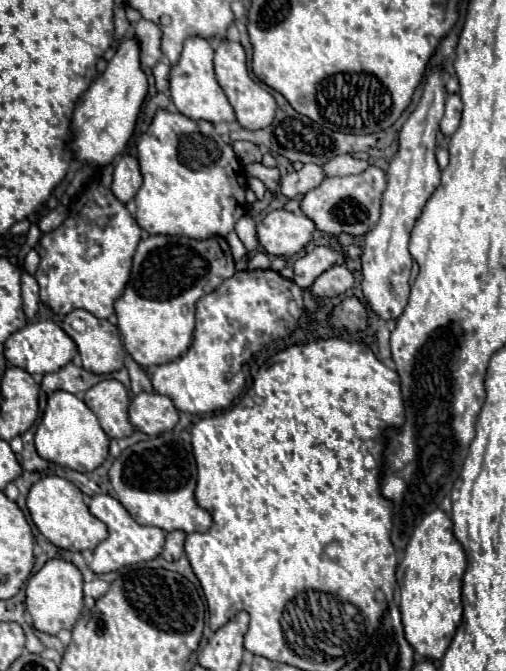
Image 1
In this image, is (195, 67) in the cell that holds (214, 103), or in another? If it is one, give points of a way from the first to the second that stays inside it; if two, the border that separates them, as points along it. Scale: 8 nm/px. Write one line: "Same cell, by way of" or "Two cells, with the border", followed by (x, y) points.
Same cell, by way of (206, 85)

